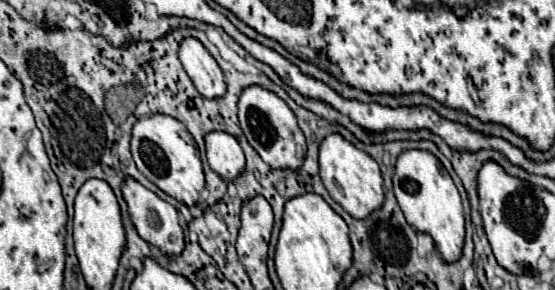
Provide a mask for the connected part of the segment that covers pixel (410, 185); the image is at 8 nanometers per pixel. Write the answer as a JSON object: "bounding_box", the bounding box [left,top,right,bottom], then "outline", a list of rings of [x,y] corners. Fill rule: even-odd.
{"bounding_box":[393,150,465,262],"outline":[[[407,150],[397,158],[393,188],[397,202],[407,218],[407,222],[417,230],[433,238],[435,248],[443,262],[457,262],[465,244],[465,218],[459,192],[447,172],[441,170],[441,162],[423,150]]]}

